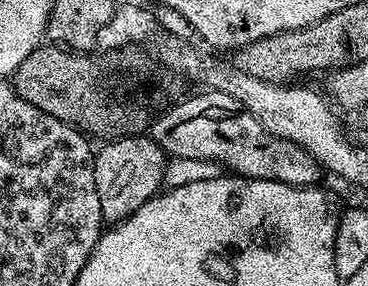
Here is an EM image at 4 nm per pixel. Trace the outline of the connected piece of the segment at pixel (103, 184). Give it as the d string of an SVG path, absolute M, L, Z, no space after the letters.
M149 135L119 137L102 145L105 146L96 150L93 159L93 174L95 187L99 191L101 215L109 223L125 221L135 211L139 211L143 203L162 192L167 155Z

